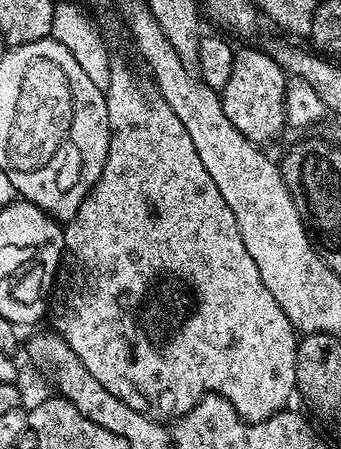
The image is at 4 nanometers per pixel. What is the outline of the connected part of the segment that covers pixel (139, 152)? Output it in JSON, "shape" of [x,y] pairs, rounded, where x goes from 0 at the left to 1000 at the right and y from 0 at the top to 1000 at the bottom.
{"shape":[[[331,122],[323,125],[323,136],[326,185],[302,200],[308,227],[314,229],[314,274],[320,276],[314,363],[302,372],[302,390],[290,390],[279,416],[243,443],[232,470],[188,503],[191,561],[179,577],[179,595],[167,601],[161,633],[150,646],[150,706],[155,697],[152,731],[170,746],[188,751],[191,762],[208,773],[208,782],[220,782],[220,791],[232,791],[243,817],[255,817],[255,826],[267,826],[267,835],[279,835],[279,844],[290,844],[290,853],[302,853],[302,862],[314,862],[314,871],[326,871],[326,880],[337,880],[352,893],[372,898],[372,906],[408,915],[422,929],[484,942],[499,933],[516,933],[543,920],[560,918],[572,900],[572,889],[598,884],[604,875],[642,875],[680,898],[689,906],[689,915],[707,927],[713,938],[733,942],[745,938],[780,938],[786,929],[827,918],[827,913],[845,904],[836,900],[845,898],[848,882],[862,882],[871,864],[865,800],[871,797],[874,744],[865,739],[859,722],[842,710],[842,702],[830,702],[818,675],[806,675],[795,648],[783,648],[783,639],[760,612],[760,595],[748,595],[748,577],[736,577],[736,568],[724,568],[724,550],[713,550],[713,523],[701,523],[701,497],[689,488],[689,479],[677,479],[677,461],[666,461],[666,443],[654,443],[654,434],[642,434],[642,416],[630,416],[630,399],[619,399],[619,390],[607,390],[607,372],[595,372],[595,354],[584,354],[584,336],[572,336],[572,318],[560,318],[560,301],[548,301],[548,283],[537,283],[537,274],[525,274],[525,256],[513,256],[513,247],[501,247],[501,238],[490,238],[490,229],[475,225],[469,214],[452,212],[446,205],[437,209],[434,203],[413,192],[413,180],[402,174],[399,158],[390,156],[361,129]]]}

